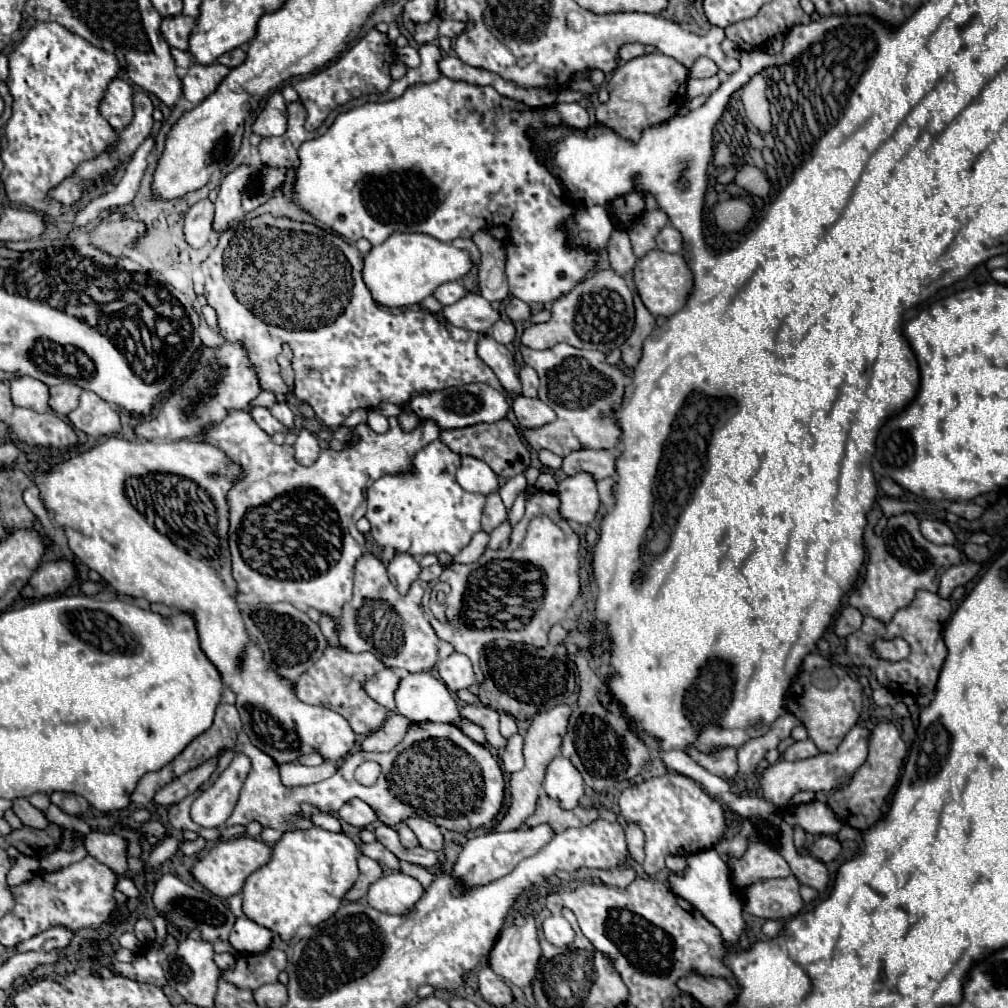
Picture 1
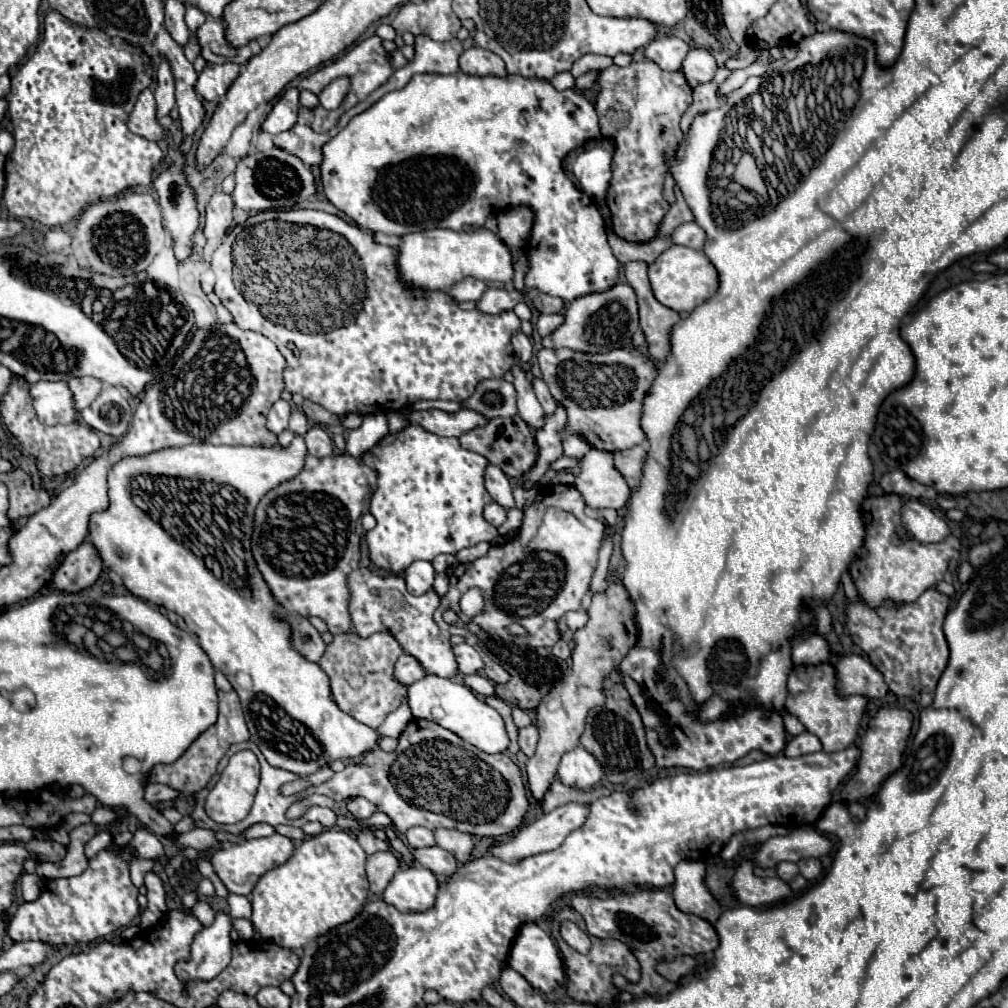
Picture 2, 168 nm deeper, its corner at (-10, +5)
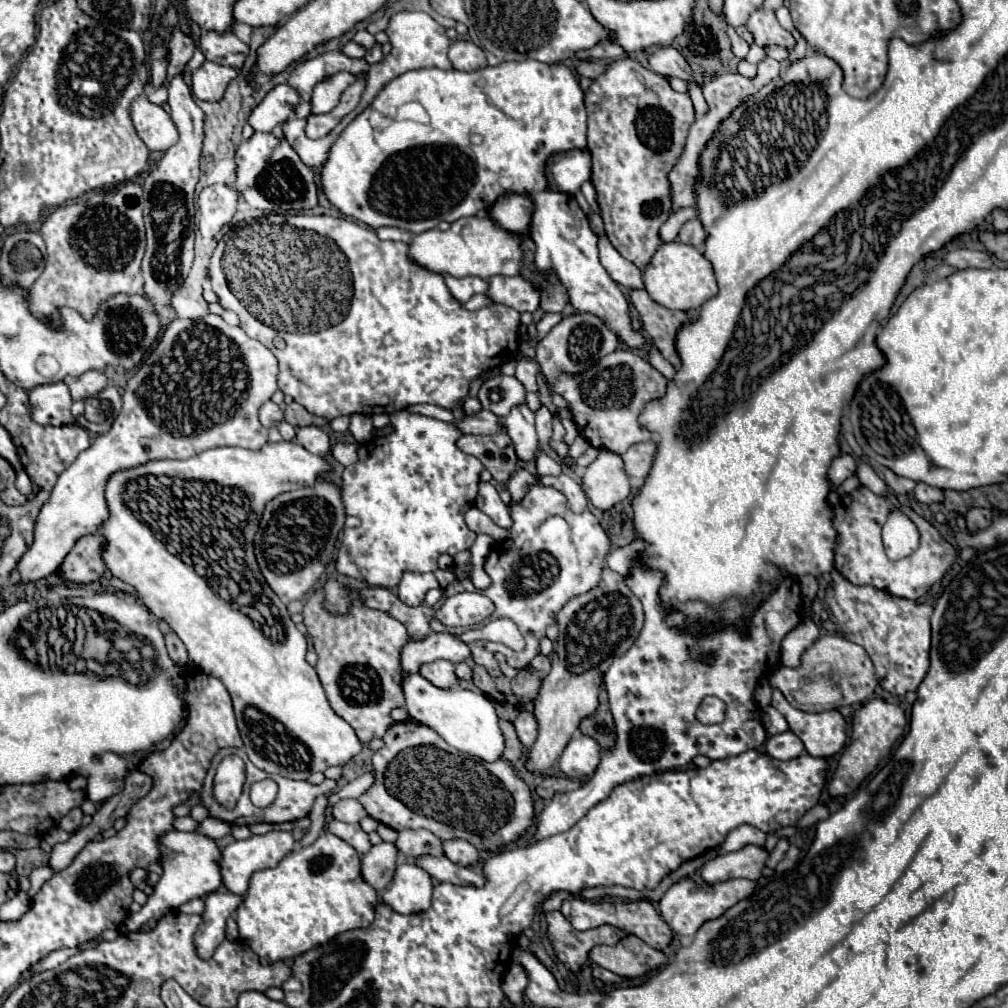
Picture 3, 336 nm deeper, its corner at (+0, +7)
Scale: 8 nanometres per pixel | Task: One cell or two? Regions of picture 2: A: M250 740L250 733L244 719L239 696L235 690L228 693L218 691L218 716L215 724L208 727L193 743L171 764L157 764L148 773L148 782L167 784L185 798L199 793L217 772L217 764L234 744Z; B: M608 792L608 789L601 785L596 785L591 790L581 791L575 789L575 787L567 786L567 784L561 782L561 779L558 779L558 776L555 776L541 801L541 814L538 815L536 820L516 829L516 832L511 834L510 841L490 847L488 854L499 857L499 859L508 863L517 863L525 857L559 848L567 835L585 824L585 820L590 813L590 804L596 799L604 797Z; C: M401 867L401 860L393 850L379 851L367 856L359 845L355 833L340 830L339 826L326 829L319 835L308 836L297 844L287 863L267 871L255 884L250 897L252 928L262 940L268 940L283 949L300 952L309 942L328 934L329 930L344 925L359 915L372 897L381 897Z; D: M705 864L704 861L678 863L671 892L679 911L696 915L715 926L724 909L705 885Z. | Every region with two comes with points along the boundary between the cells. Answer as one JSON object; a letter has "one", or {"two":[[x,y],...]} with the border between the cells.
{"A":"one","B":{"two":[[589,804],[573,801],[565,802],[548,812],[541,813]]},"C":{"two":[[368,856],[365,859],[365,873],[371,897]]},"D":"one"}

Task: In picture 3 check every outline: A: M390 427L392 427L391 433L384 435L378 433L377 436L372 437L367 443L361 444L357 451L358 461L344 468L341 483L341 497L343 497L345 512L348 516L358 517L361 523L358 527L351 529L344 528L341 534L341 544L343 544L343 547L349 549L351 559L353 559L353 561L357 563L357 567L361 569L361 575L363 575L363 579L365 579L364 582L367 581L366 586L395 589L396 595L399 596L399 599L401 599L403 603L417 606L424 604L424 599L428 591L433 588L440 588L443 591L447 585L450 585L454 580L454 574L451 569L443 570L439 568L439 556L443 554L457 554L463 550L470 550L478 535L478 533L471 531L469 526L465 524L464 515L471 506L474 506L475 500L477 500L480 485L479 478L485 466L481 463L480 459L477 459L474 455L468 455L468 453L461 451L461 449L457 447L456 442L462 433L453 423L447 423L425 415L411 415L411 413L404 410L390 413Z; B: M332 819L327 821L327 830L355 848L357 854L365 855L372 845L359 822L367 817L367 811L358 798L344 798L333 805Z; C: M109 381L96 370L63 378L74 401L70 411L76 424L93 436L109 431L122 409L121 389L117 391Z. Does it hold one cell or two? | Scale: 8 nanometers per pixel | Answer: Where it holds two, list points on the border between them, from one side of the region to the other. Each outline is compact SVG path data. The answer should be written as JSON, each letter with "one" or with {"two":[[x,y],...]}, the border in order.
{"A":{"two":[[438,568],[424,572],[405,571],[398,585],[394,588]]},"B":{"two":[[332,818],[345,822],[358,824]]},"C":{"two":[[109,382],[95,394],[74,401]]}}

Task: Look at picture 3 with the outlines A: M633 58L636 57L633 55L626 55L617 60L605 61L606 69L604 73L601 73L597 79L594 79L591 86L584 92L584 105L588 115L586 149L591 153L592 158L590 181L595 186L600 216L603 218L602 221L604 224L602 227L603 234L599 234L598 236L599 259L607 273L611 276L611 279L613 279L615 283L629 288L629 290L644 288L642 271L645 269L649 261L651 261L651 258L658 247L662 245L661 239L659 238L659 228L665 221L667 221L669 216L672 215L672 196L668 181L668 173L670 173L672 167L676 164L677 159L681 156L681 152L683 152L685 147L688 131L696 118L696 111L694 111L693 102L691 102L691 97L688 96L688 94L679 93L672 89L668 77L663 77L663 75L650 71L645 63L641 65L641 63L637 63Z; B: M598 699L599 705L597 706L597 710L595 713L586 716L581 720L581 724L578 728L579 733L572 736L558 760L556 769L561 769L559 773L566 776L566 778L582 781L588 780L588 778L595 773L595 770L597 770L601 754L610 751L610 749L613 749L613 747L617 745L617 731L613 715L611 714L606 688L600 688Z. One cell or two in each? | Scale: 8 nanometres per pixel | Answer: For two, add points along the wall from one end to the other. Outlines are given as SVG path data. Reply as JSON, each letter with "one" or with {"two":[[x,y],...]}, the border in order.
{"A":{"two":[[602,234],[623,256],[628,258],[641,271]]},"B":{"two":[[579,733],[590,736],[598,745],[600,754]]}}

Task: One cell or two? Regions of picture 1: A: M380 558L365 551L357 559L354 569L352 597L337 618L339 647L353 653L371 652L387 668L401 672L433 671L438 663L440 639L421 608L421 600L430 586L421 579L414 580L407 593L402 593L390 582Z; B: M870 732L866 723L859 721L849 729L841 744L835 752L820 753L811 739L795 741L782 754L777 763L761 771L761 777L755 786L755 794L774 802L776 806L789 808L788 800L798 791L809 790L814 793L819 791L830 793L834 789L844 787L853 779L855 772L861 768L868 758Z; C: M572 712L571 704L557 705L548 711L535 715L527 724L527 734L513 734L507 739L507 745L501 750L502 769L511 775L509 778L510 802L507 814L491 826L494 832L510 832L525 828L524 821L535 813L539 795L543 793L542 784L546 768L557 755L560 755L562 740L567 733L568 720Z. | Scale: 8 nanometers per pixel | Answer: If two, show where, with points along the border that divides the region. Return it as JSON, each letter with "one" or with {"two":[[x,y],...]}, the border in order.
{"A":"one","B":{"two":[[819,753],[794,761],[786,761],[781,758]]},"C":{"two":[[523,734],[521,750],[523,764],[520,769],[510,774]]}}

